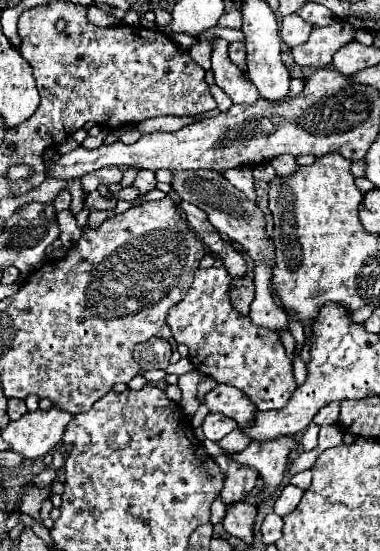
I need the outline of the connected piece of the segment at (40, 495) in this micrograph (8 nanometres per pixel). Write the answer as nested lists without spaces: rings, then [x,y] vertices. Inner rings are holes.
[[[33,483],[27,485],[27,495],[23,497],[23,503],[21,503],[21,511],[25,515],[29,515],[31,519],[35,519],[37,523],[43,523],[41,517],[39,517],[39,509],[41,509],[41,503],[49,497],[49,489],[37,489]]]

